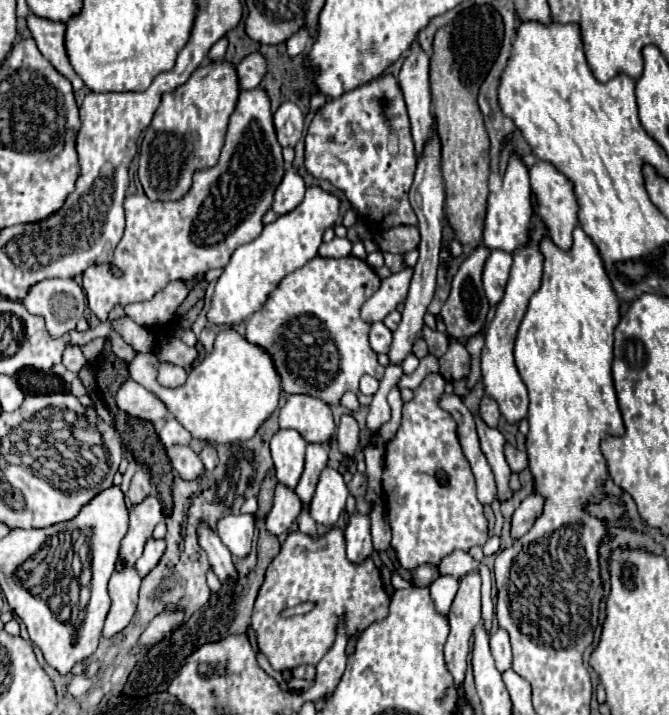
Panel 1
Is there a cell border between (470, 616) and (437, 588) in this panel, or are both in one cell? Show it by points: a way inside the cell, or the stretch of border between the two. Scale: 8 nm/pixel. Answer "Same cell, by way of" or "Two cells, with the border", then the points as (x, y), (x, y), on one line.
Two cells, with the border (447, 617), (452, 602), (455, 600), (459, 588), (459, 579)

